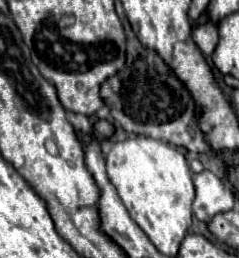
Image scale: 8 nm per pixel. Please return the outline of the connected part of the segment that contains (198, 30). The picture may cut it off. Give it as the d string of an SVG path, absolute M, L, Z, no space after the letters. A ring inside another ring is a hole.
M210 21L202 23L202 25L196 25L194 31L192 31L192 39L204 55L212 55L216 45L218 45L218 29Z

